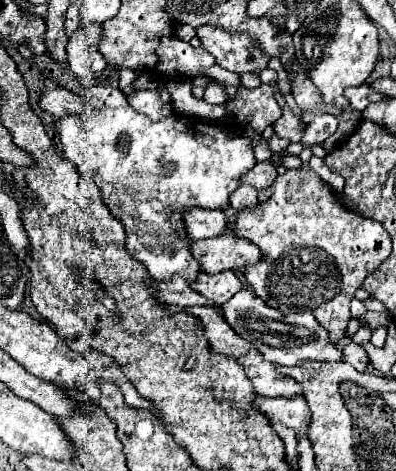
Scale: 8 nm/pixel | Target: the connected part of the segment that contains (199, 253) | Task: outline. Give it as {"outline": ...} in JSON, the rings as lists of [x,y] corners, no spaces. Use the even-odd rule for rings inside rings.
{"outline":[[[233,234],[191,242],[191,254],[201,264],[201,272],[205,274],[241,270],[241,266],[249,266],[249,262],[257,262],[257,258],[261,258],[257,246],[233,238]]]}

